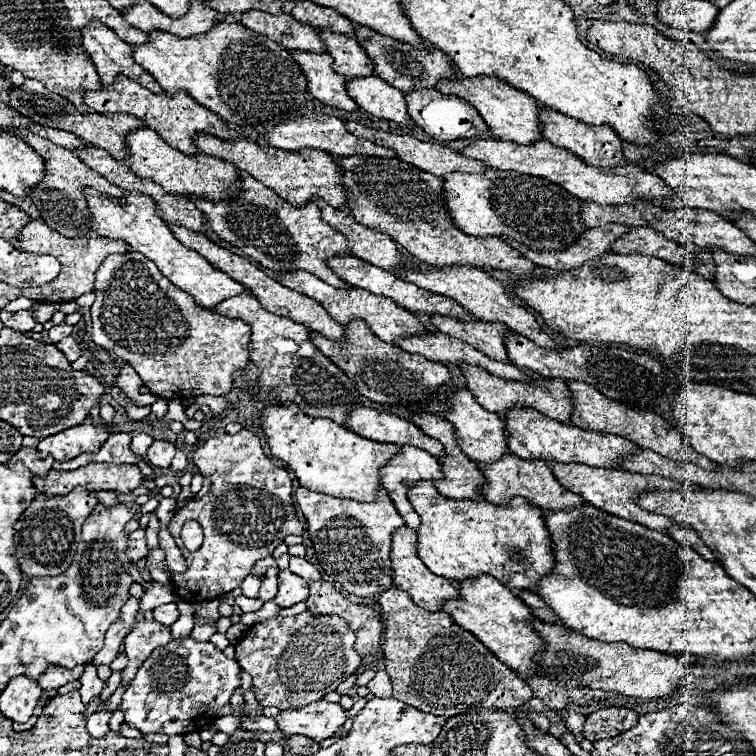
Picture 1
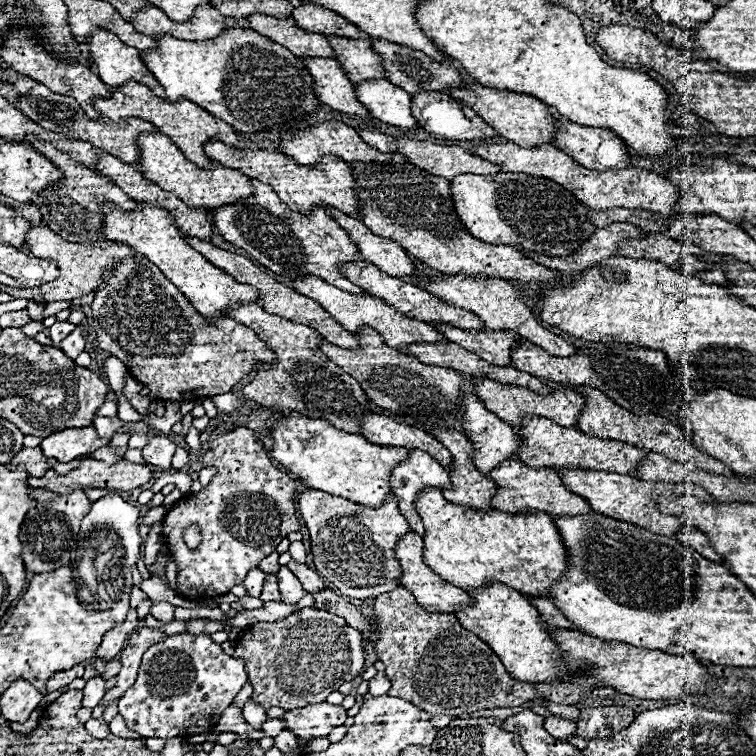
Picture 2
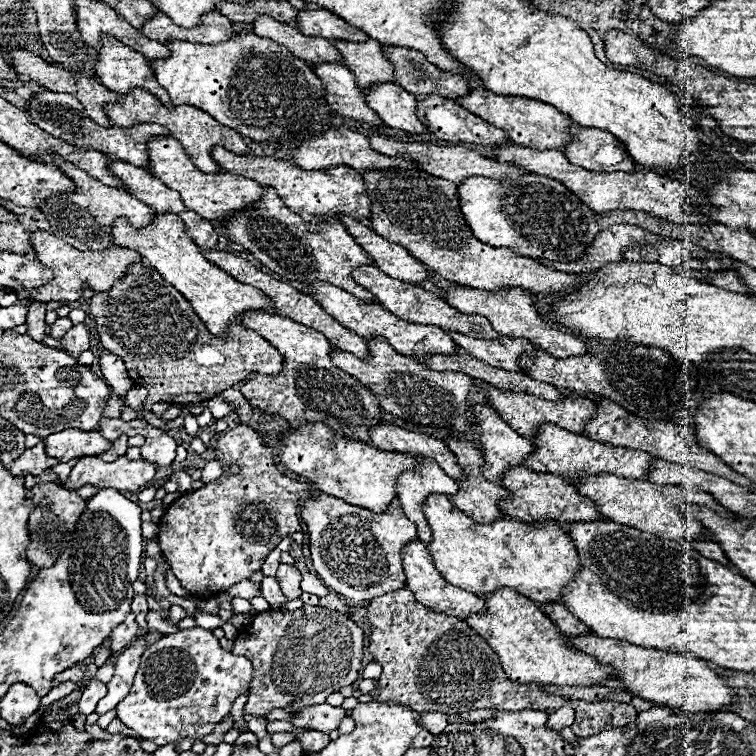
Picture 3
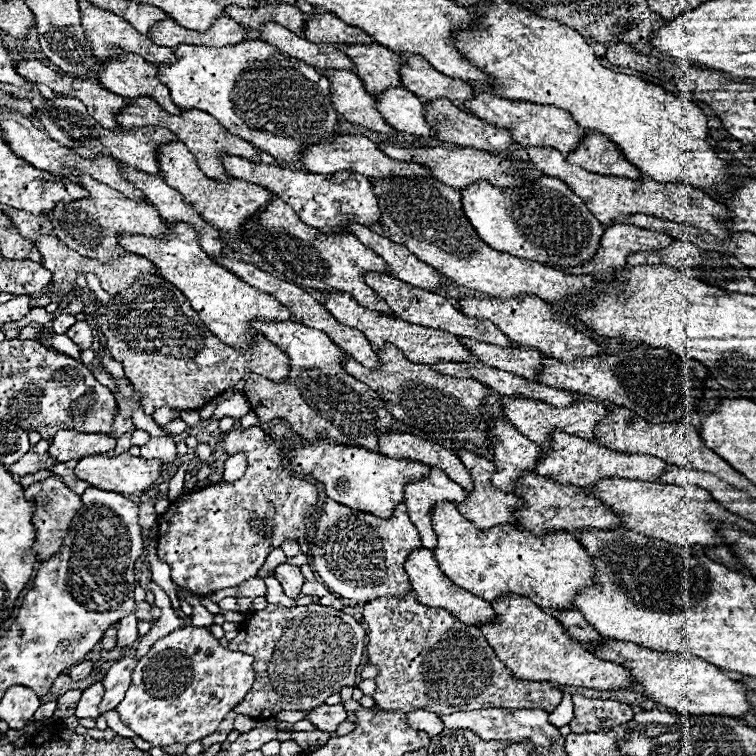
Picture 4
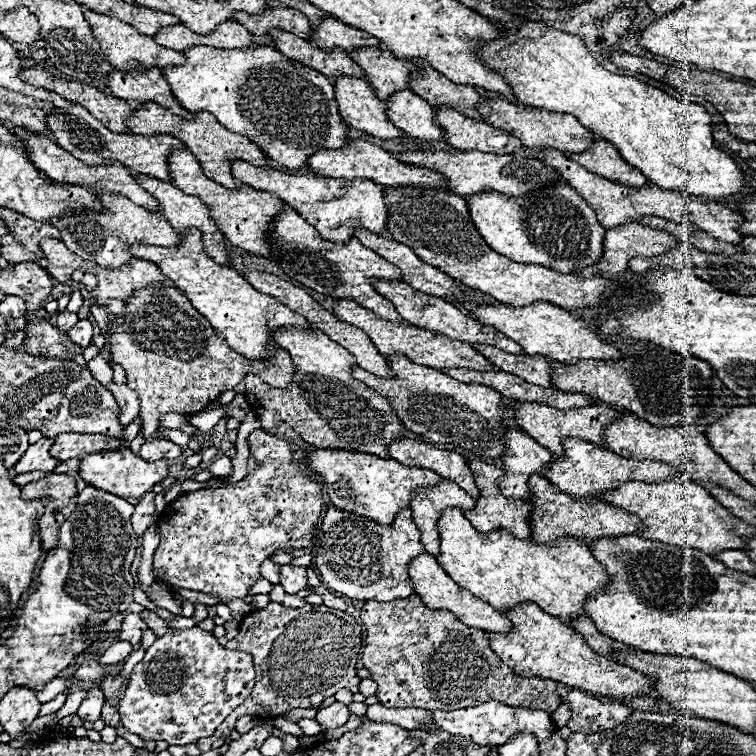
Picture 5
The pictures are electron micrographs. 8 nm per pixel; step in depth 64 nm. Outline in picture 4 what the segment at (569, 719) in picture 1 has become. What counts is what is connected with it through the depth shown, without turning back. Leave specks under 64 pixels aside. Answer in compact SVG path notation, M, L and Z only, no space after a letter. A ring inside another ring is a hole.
M414 592L392 598L376 598L364 606L364 624L368 626L368 662L376 664L380 674L376 676L378 690L372 694L376 706L382 710L428 710L438 714L452 714L452 710L476 710L484 706L500 708L540 708L554 712L562 702L562 692L548 682L526 682L512 678L506 666L496 658L492 646L484 640L476 626L460 624L452 614L442 608L428 608L420 604Z

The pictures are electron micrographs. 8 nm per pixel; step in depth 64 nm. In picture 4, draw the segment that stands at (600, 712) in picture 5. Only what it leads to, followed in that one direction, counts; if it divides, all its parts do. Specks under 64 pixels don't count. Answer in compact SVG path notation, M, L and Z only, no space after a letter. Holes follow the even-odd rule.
M574 694L574 720L572 732L590 734L596 730L608 730L634 718L634 710L628 704L616 700L592 700Z

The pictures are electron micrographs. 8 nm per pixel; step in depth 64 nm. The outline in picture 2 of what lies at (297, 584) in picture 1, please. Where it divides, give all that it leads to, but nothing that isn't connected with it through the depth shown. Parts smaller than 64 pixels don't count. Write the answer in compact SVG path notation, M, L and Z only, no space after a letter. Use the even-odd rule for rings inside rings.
M282 566L276 576L278 576L278 586L280 586L280 602L296 604L300 598L306 596L306 590L302 588L300 580L286 566Z

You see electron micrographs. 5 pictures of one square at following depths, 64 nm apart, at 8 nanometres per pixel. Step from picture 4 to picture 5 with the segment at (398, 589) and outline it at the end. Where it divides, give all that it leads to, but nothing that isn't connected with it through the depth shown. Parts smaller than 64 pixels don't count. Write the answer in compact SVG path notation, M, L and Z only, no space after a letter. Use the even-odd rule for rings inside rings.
M328 506L318 526L320 528L312 540L310 554L314 560L314 570L330 590L340 592L344 598L364 602L388 602L414 594L408 564L424 552L424 546L408 508L400 510L392 526L380 526L378 522L370 522L370 518L360 518L358 514L348 514L346 510Z

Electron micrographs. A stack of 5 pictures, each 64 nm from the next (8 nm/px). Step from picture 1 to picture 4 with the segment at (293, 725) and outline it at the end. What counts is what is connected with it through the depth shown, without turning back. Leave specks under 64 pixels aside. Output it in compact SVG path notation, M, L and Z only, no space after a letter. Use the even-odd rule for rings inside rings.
M342 704L336 706L316 706L316 710L310 710L306 716L308 722L312 722L322 732L334 732L340 722L346 720L346 710Z

